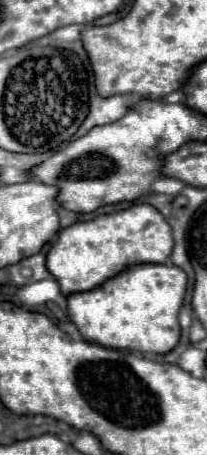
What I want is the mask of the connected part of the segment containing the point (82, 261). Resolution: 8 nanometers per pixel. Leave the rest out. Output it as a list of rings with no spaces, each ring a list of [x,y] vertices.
[[[140,202],[120,212],[102,214],[88,222],[76,222],[58,232],[58,238],[46,256],[46,268],[58,280],[62,294],[68,296],[96,288],[126,266],[140,262],[164,264],[172,254],[172,246],[170,224],[154,206]]]

